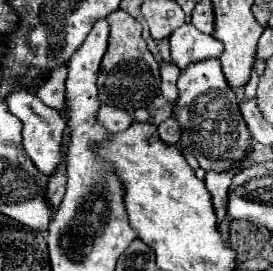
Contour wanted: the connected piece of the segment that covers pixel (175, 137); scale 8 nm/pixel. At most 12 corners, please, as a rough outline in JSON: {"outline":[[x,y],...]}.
{"outline":[[175,118],[159,126],[159,136],[167,144],[179,142],[179,126]]}

